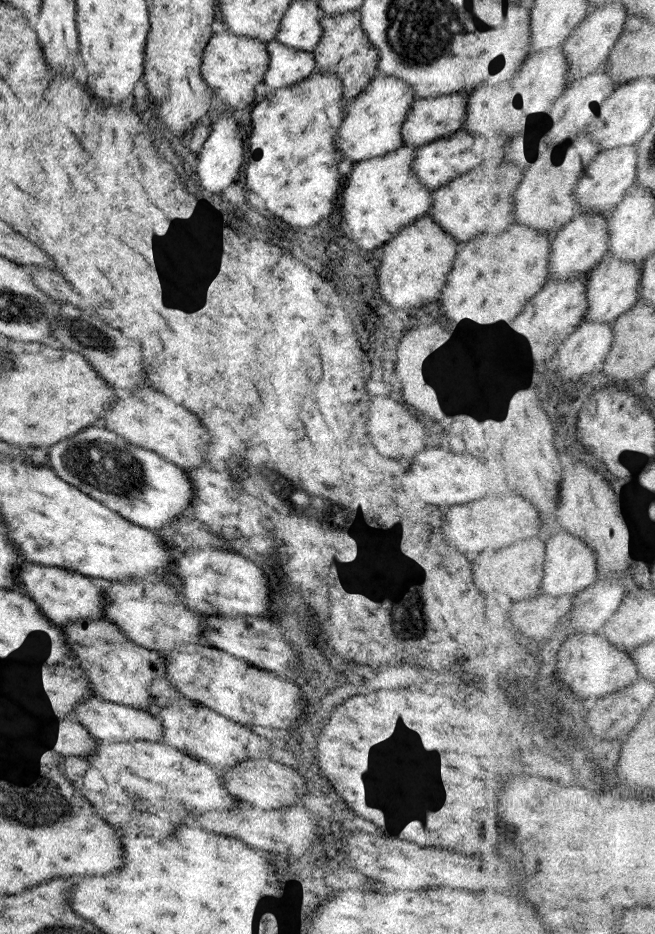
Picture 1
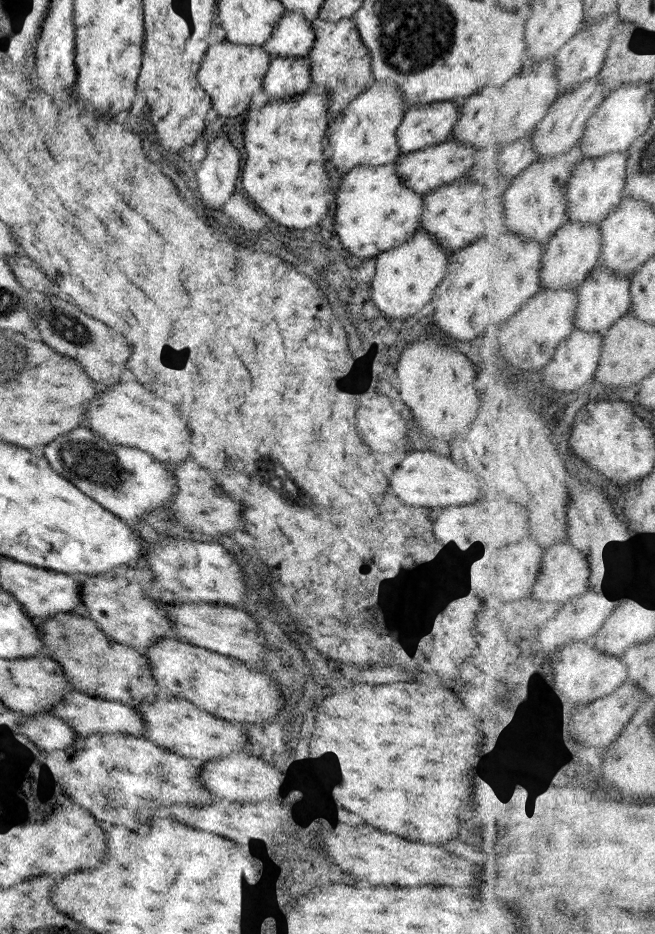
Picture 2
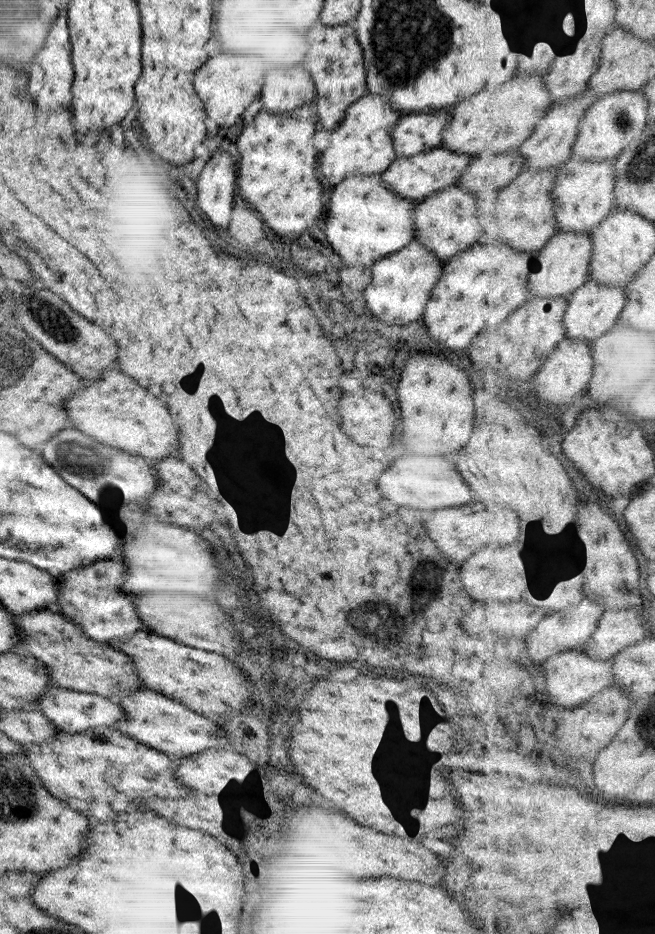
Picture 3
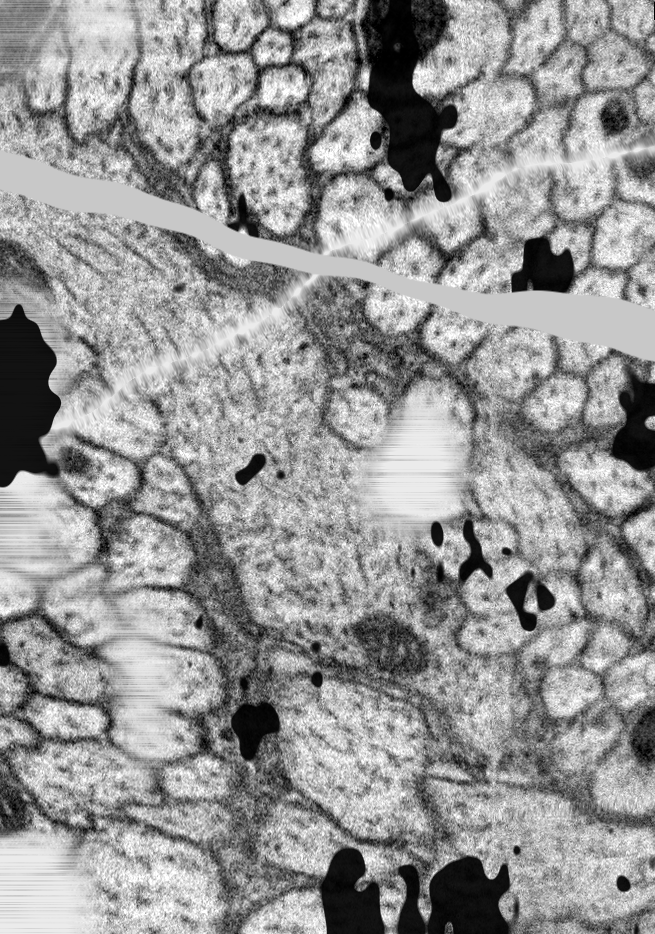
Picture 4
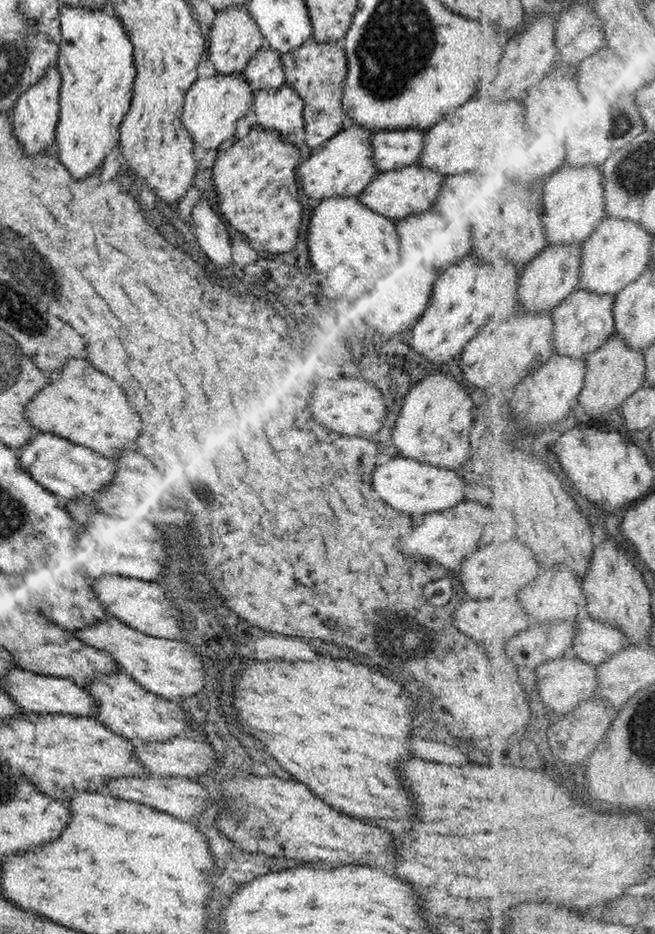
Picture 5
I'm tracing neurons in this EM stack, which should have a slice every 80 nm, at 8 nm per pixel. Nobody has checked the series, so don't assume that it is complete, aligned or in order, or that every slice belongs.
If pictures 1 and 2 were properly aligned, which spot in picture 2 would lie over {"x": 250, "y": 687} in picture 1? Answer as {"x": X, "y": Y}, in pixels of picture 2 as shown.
{"x": 250, "y": 687}

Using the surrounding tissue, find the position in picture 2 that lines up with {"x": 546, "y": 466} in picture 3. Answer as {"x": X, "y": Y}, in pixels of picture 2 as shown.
{"x": 546, "y": 466}

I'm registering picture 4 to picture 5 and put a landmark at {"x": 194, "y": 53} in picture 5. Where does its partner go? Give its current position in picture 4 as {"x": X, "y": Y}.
{"x": 197, "y": 39}

